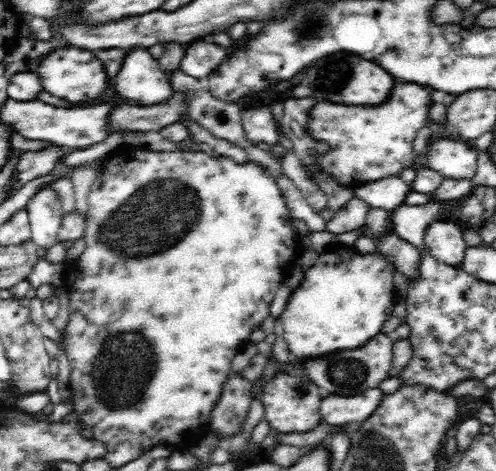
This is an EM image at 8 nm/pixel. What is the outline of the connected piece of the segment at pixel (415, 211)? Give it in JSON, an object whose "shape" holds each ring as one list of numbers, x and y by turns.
{"shape":[[470,193,453,201,429,200,426,204,416,206,402,203,390,212,388,226,402,240,425,250,423,230,426,230,431,222,449,220,454,214,458,214,462,210,462,204,466,204,466,198,470,198]]}

